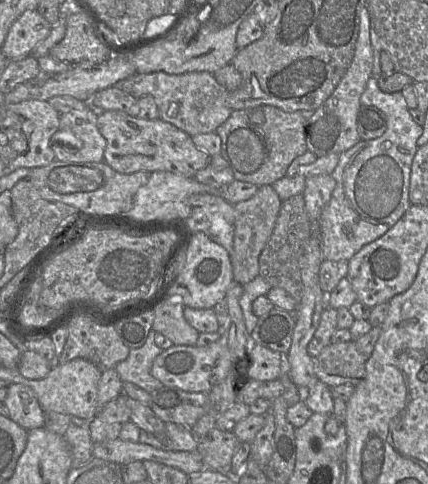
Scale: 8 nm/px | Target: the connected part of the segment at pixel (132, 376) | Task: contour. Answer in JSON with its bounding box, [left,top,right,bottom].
[115,328,164,393]

